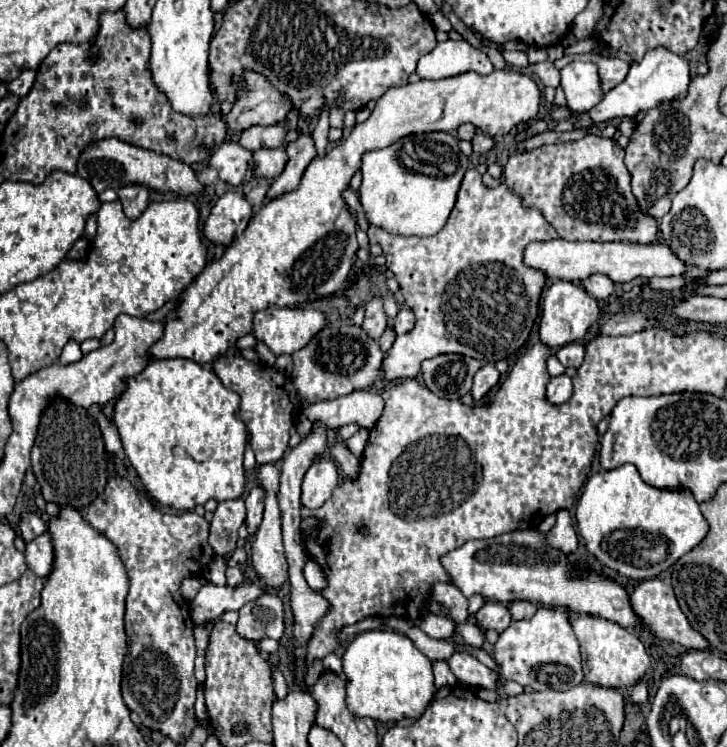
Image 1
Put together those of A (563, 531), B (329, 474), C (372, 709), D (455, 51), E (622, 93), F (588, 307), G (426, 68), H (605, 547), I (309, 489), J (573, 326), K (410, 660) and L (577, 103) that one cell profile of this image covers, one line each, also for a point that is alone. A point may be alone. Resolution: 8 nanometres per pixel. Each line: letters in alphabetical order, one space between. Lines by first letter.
A
B I
C K
D G
E
F J
H
L

